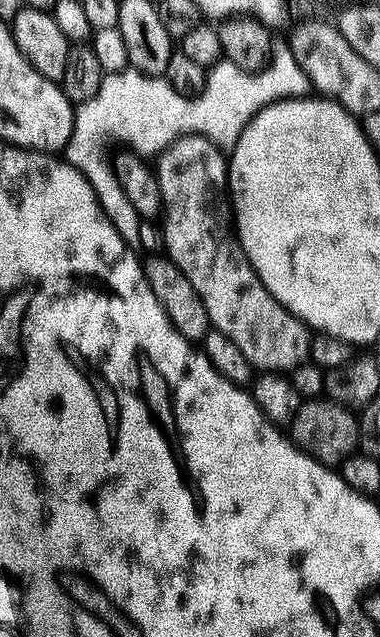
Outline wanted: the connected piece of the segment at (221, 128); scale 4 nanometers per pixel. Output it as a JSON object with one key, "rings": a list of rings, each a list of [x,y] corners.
{"rings":[[[275,52],[269,65],[261,73],[240,71],[231,61],[221,60],[206,75],[206,86],[199,97],[182,97],[162,77],[146,77],[129,67],[120,73],[107,73],[100,83],[100,91],[92,95],[74,111],[74,126],[70,142],[64,150],[70,162],[88,179],[99,207],[116,227],[120,239],[131,247],[140,246],[140,223],[136,207],[128,203],[122,184],[118,181],[115,166],[102,161],[102,137],[106,141],[119,141],[143,158],[150,159],[169,147],[179,137],[197,135],[206,137],[223,151],[233,150],[244,127],[255,120],[266,106],[275,101],[301,99],[307,96],[302,90],[306,73],[293,53]]]}

